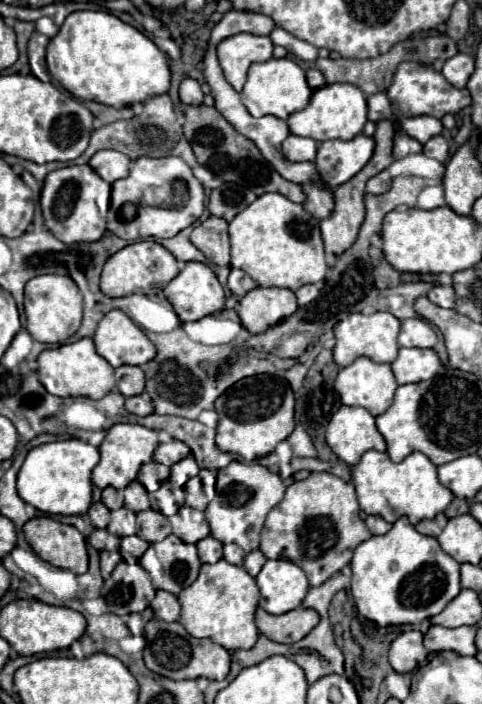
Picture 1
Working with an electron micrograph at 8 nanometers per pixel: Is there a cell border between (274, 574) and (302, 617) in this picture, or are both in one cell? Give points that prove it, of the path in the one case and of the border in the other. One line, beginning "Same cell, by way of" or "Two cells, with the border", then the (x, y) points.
Two cells, with the border (258, 607), (274, 615), (285, 614), (285, 612), (302, 607)

